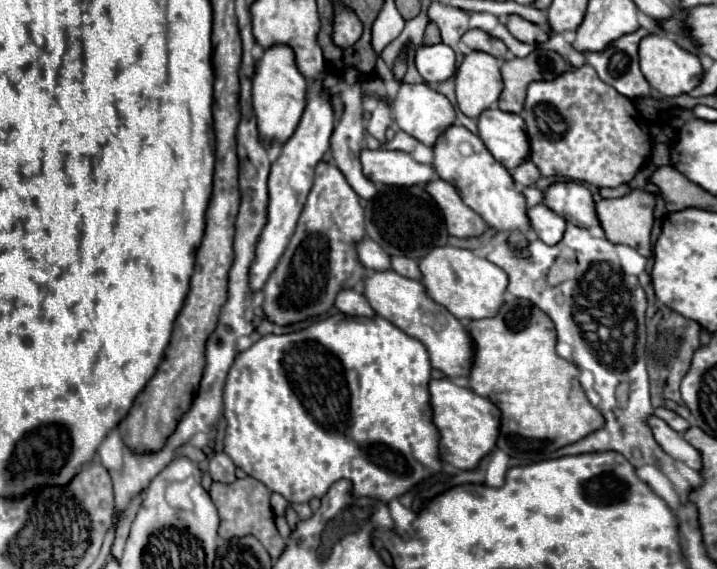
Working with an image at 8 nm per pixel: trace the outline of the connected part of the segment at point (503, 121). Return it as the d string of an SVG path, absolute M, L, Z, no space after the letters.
M498 107L486 109L478 119L478 135L494 159L510 171L530 157L528 135L520 115L504 113Z

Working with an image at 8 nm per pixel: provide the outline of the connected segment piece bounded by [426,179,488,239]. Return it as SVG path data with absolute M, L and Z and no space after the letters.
M434 179L432 183L426 185L426 189L434 197L438 207L442 209L448 233L452 237L458 237L458 239L480 237L480 233L484 233L484 229L488 229L486 223L482 221L482 217L476 211L472 211L468 205L464 205L464 201L460 199L454 185L450 185L442 179Z

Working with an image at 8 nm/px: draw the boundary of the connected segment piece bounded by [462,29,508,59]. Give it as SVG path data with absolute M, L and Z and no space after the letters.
M470 29L464 37L462 37L462 43L470 49L470 51L484 51L484 53L490 53L498 59L504 59L506 53L508 53L508 47L496 39L496 37L490 37L486 31L482 29Z

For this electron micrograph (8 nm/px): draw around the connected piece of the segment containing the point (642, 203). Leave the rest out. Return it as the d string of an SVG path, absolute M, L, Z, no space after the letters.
M632 189L628 195L618 199L600 199L596 203L596 213L600 219L600 225L606 233L606 239L612 243L624 243L634 247L640 255L650 257L652 255L652 243L650 243L650 231L654 225L654 207L656 207L656 195Z

